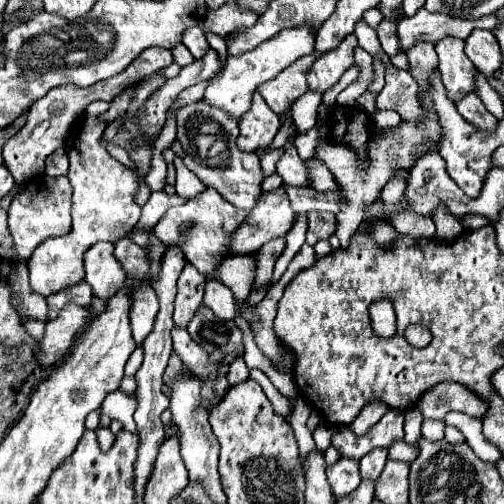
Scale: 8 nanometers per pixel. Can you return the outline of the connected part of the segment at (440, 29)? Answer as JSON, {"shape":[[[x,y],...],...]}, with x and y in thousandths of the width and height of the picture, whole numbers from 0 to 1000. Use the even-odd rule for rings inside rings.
{"shape":[[[831,18],[819,34],[800,34],[788,50],[788,73],[796,81],[796,105],[815,97],[827,81],[843,85],[867,85],[883,69],[887,73],[907,73],[907,77],[927,77],[942,54],[950,58],[978,58],[986,46],[982,30],[946,38],[946,42],[919,42],[919,38],[899,38],[879,26],[847,26],[843,18]]]}

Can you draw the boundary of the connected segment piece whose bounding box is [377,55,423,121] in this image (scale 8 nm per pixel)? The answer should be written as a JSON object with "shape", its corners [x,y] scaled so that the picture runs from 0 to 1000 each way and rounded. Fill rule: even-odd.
{"shape":[[[760,109],[764,129],[764,173],[748,192],[748,216],[780,216],[808,240],[831,240],[839,232],[827,165],[812,141],[776,129],[772,109]]]}

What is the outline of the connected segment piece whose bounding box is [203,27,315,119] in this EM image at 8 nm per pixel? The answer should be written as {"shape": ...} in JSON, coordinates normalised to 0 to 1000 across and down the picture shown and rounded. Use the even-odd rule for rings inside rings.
{"shape":[[[581,54],[581,58],[565,58],[554,69],[546,69],[534,81],[522,81],[518,89],[510,89],[510,97],[498,97],[482,109],[470,113],[450,113],[446,133],[435,149],[427,149],[403,188],[403,200],[419,212],[442,216],[450,220],[458,232],[474,236],[486,220],[494,220],[498,208],[498,192],[510,181],[510,169],[538,161],[542,153],[550,153],[550,145],[558,145],[565,133],[573,133],[581,121],[625,105],[625,65],[617,65],[605,54]]]}

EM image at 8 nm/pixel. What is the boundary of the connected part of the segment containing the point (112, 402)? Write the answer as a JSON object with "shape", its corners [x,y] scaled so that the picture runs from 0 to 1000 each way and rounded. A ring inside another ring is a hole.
{"shape":[[[224,776],[208,788],[208,796],[200,804],[200,819],[240,835],[256,859],[272,859],[272,847],[268,847],[268,835],[264,835],[268,808],[272,808],[272,800],[264,796],[264,788],[248,784],[240,776]]]}

